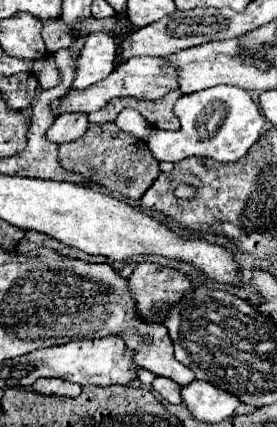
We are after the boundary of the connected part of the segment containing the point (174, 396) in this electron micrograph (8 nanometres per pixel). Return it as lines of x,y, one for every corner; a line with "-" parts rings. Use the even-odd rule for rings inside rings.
155,378
153,382
153,390
161,394
163,400
167,400
169,404
179,404
181,402
181,386
169,378

